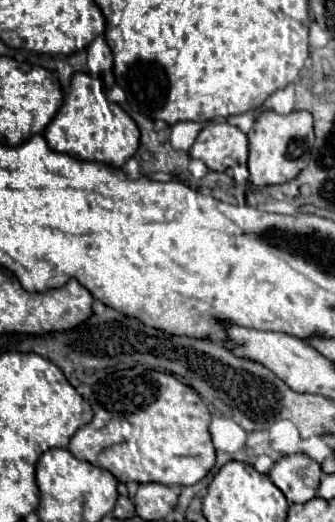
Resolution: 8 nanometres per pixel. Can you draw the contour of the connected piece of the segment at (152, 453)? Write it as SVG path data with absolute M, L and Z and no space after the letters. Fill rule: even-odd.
M132 367L116 371L92 387L90 405L94 419L80 427L70 439L68 451L82 461L110 471L118 481L128 483L162 483L162 485L194 485L208 475L214 467L216 453L208 433L210 411L200 401L188 385L180 383L176 377L160 371L146 371L142 367Z

